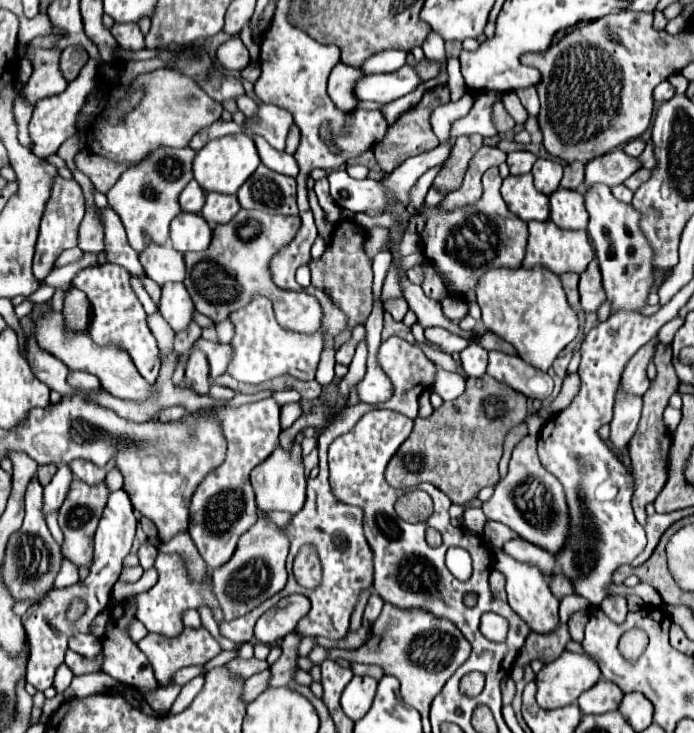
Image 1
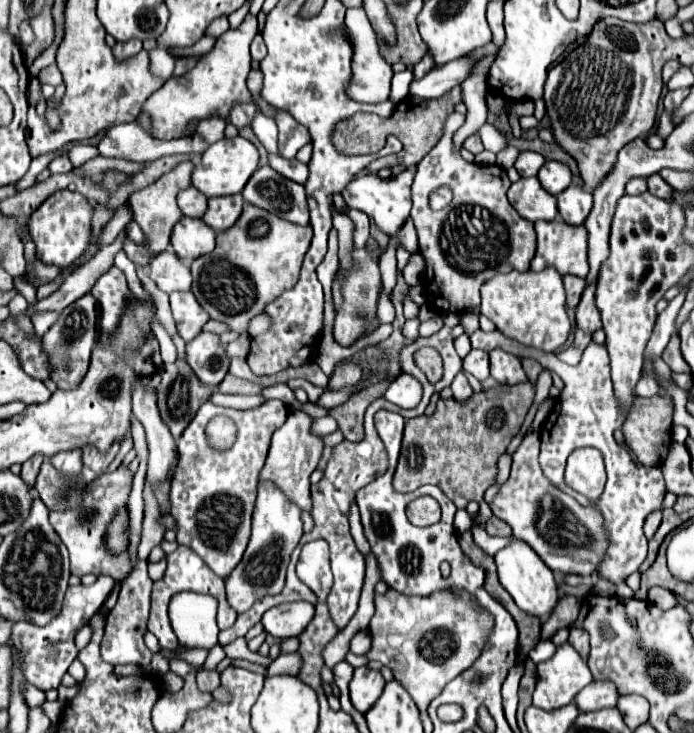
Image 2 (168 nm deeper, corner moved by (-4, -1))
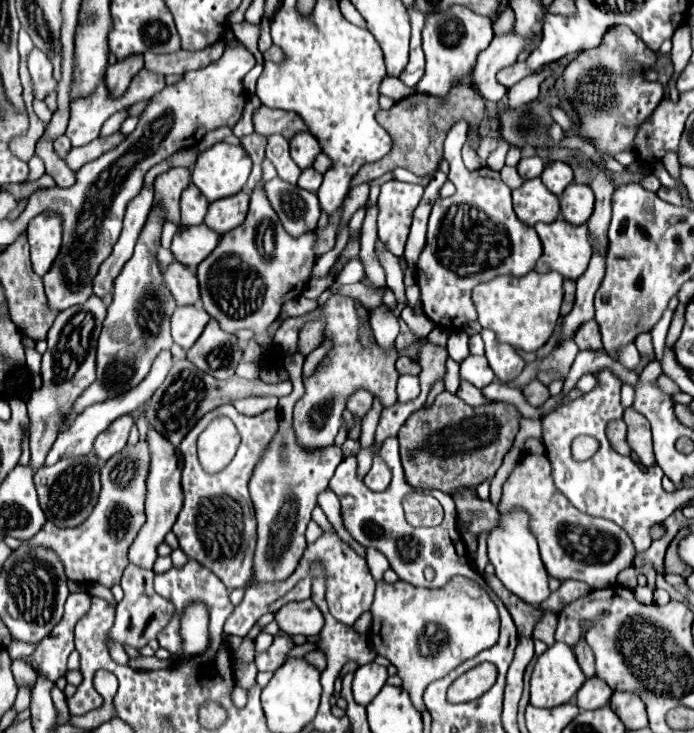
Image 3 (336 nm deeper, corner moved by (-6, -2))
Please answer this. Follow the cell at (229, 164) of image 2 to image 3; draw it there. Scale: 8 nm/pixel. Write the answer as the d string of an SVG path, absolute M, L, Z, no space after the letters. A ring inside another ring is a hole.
M216 143L198 155L192 171L192 183L212 203L222 197L236 195L252 169L252 161L242 145Z

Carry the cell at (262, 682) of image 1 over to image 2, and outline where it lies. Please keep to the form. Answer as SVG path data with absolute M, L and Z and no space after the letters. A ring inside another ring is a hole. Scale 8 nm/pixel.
M280 654L268 668L266 668L266 676L280 676L280 674L288 674L288 676L296 676L300 670L300 656L294 654Z

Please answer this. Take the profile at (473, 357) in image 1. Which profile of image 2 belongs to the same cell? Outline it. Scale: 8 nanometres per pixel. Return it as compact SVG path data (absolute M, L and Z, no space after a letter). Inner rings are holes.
M470 350L468 356L464 358L464 370L470 372L480 382L486 380L490 376L490 370L488 370L488 352L484 352L484 350Z

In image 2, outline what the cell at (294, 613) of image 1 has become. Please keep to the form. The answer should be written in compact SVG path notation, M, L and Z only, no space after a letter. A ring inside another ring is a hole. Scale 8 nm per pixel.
M300 600L300 602L288 602L270 608L262 616L262 626L266 634L284 640L284 638L298 636L312 618L314 618L314 606L310 602Z

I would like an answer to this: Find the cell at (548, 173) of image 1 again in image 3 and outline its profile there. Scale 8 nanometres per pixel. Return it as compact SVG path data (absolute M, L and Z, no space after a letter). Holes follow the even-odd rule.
M550 161L544 167L540 179L554 195L560 195L572 183L572 169L562 161Z

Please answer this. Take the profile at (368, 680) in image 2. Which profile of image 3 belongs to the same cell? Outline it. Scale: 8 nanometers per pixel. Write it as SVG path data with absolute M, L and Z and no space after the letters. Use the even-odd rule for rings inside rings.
M366 663L358 667L354 673L354 683L352 683L356 703L360 705L370 703L378 695L378 691L384 687L386 679L388 679L388 673L386 673L386 667L382 665Z

